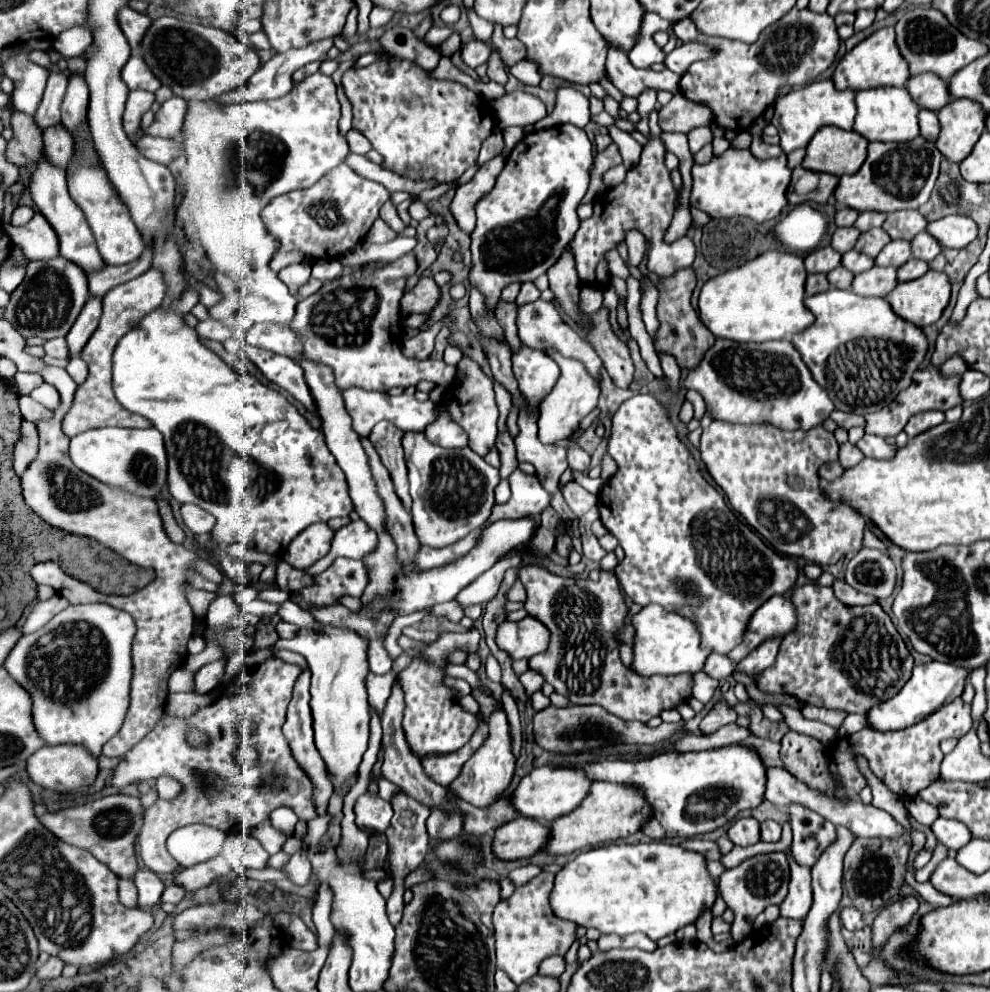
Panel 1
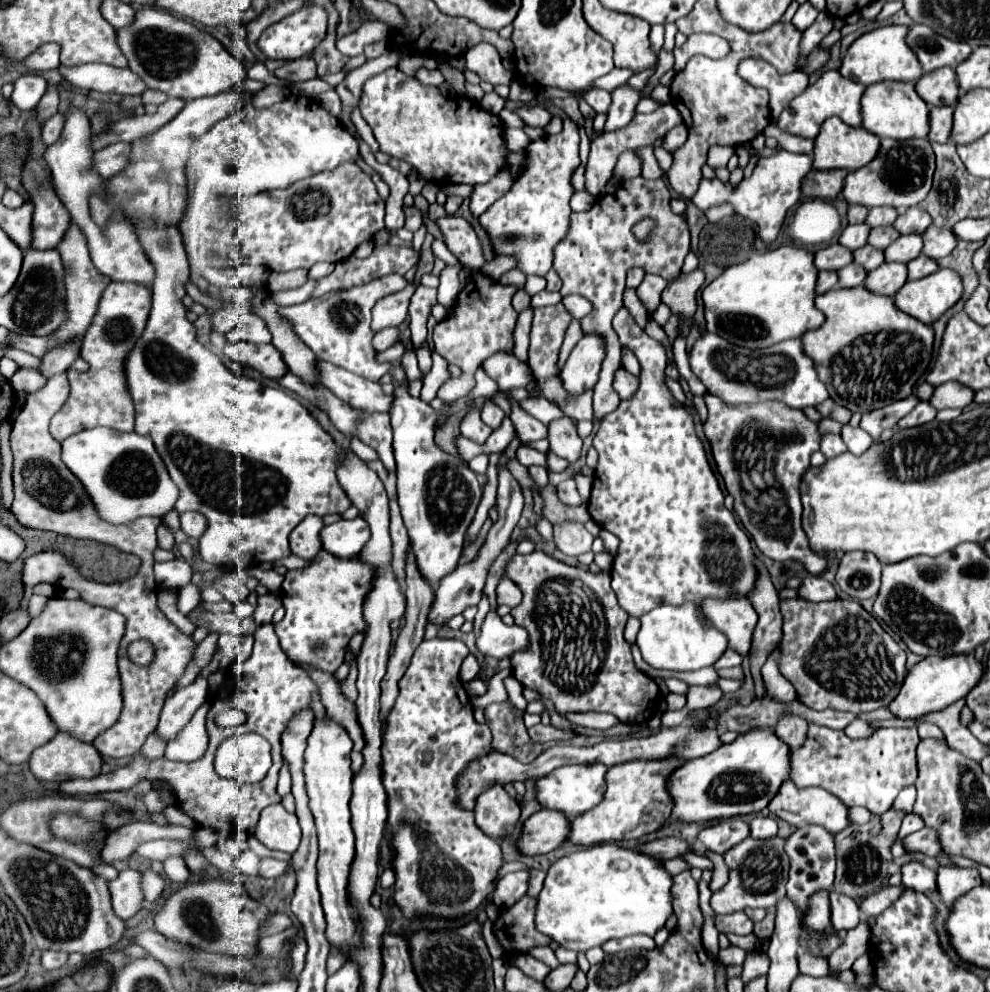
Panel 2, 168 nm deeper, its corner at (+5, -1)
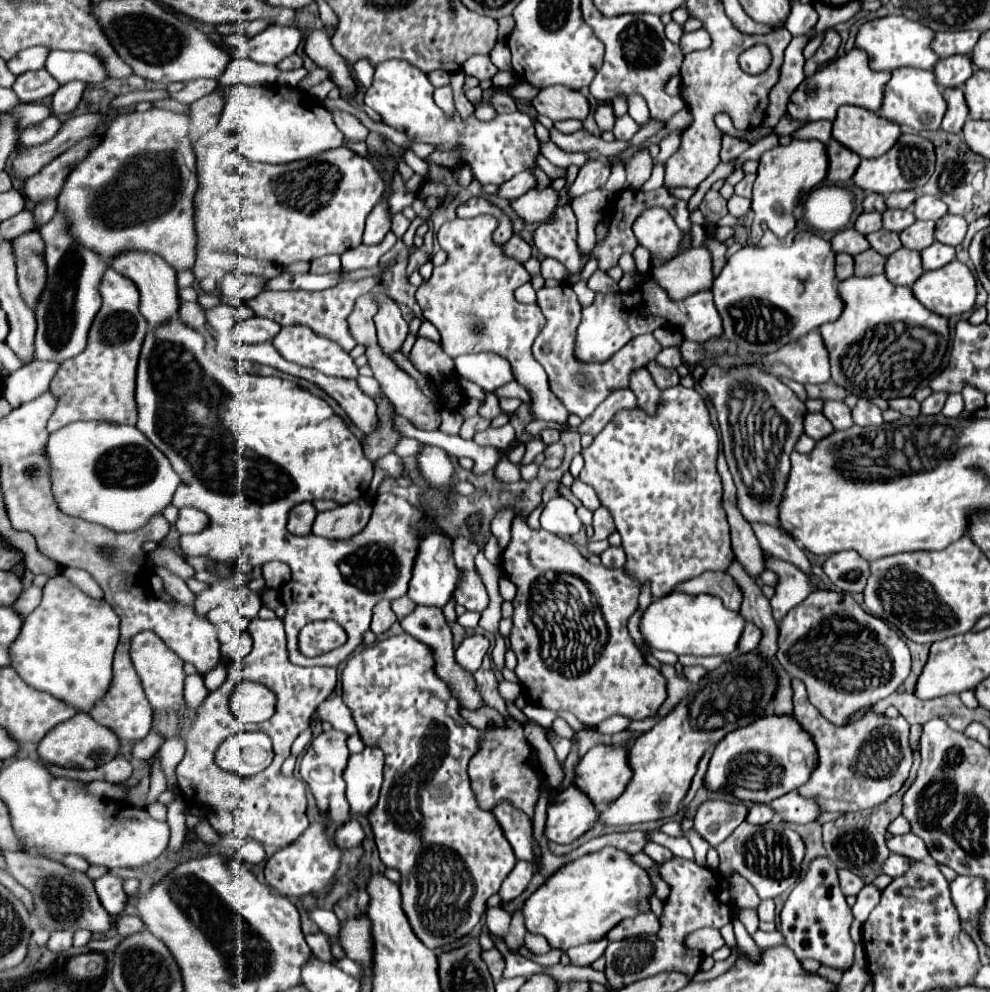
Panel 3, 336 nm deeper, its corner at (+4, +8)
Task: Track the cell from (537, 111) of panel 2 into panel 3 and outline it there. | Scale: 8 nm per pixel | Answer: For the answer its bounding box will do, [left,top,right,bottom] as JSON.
[531,86,589,122]

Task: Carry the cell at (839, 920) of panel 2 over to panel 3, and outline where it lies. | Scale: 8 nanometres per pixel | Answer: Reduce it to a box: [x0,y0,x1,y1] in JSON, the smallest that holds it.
[839,870,865,896]

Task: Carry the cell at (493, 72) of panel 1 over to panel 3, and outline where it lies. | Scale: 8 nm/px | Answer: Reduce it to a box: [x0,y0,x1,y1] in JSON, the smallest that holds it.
[463,54,497,80]

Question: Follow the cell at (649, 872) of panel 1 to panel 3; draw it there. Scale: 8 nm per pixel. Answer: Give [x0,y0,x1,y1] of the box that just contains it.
[523,848,655,950]

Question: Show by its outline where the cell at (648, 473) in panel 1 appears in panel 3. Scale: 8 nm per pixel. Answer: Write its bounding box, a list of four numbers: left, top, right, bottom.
[579,384,733,600]

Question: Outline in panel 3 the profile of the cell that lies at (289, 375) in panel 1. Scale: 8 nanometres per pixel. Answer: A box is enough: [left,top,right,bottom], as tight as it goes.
[231,318,281,342]

